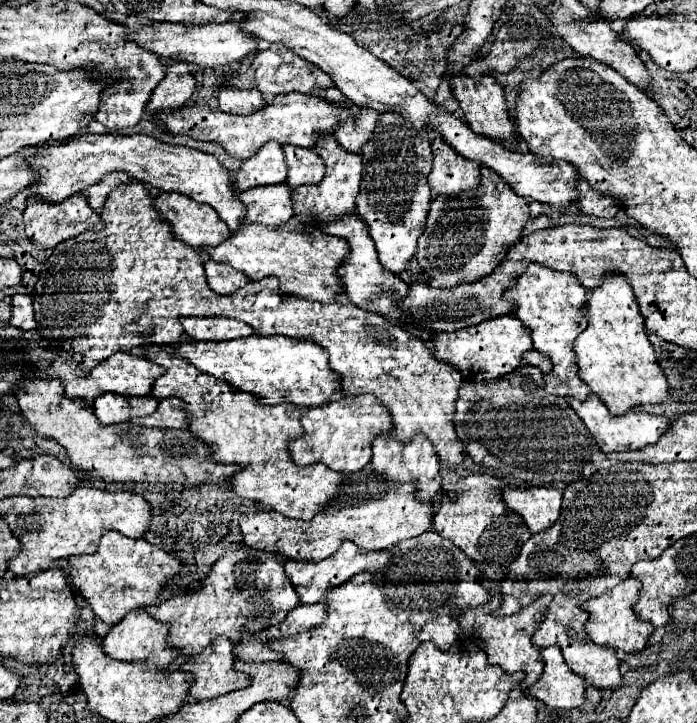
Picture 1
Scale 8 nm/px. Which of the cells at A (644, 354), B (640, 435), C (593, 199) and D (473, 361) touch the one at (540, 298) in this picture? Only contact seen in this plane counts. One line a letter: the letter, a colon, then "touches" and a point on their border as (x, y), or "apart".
A: touches (574, 342)
B: touches (578, 399)
C: apart
D: touches (525, 327)

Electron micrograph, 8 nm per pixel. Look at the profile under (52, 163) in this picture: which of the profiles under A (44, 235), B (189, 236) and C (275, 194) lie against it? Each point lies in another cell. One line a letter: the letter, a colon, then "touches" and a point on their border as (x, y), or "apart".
A: touches (56, 201)
B: touches (200, 202)
C: touches (245, 207)

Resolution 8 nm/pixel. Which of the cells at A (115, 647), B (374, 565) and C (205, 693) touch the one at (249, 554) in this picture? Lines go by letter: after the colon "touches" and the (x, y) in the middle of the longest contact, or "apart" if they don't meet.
A: touches (168, 633)
B: touches (290, 581)
C: touches (210, 643)

